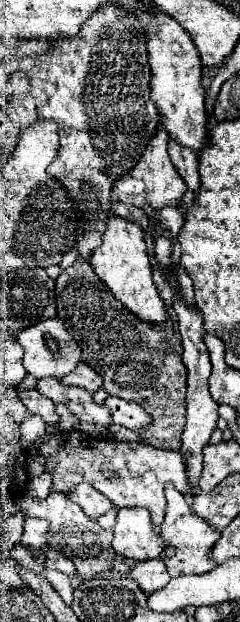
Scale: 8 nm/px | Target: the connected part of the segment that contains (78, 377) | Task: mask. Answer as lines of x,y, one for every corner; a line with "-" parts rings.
83,361
79,363
79,367
77,367
73,373
65,375
65,377
61,379
61,383
63,383
63,385
83,387
83,389
87,389
89,393
95,393
97,389
103,387
103,379
99,377
99,373
95,373
95,371
93,371
91,367
87,367

